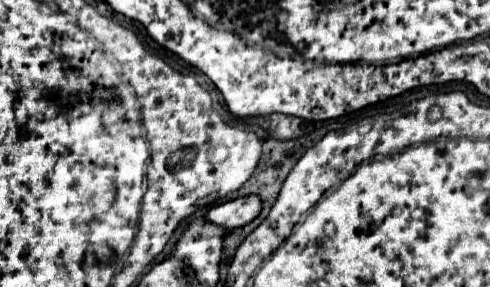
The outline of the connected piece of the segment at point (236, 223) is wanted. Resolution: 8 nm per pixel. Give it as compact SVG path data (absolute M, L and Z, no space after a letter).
M246 195L246 197L238 197L238 199L212 207L208 211L206 219L232 231L232 229L242 227L242 225L250 223L252 219L256 219L260 211L262 211L262 199L258 195Z

